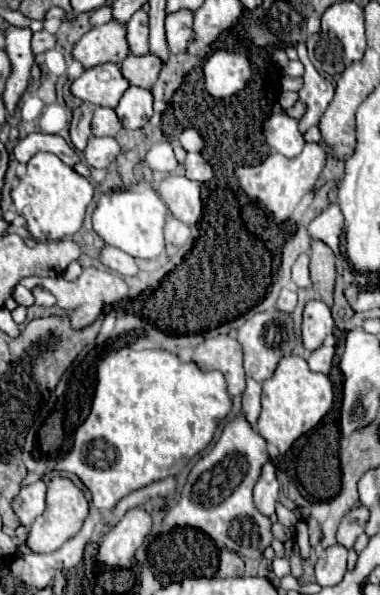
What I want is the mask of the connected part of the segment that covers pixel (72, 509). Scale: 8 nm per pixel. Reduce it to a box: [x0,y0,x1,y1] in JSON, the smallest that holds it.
[26,477,88,553]

